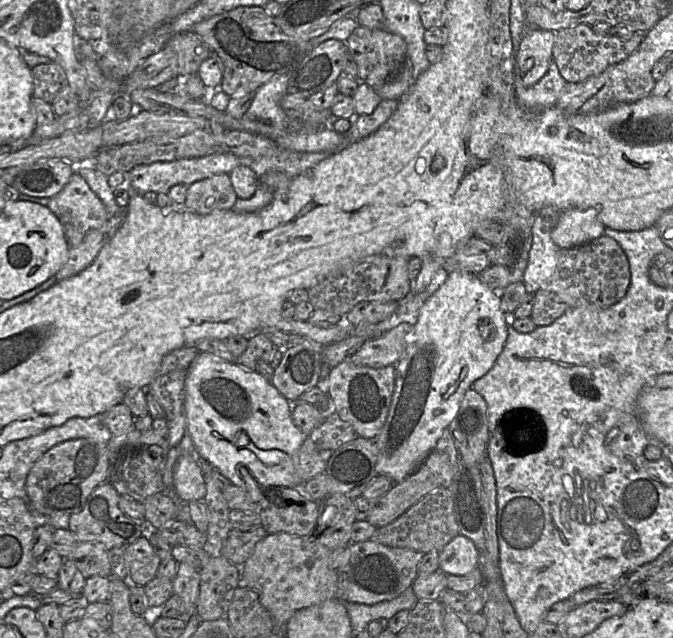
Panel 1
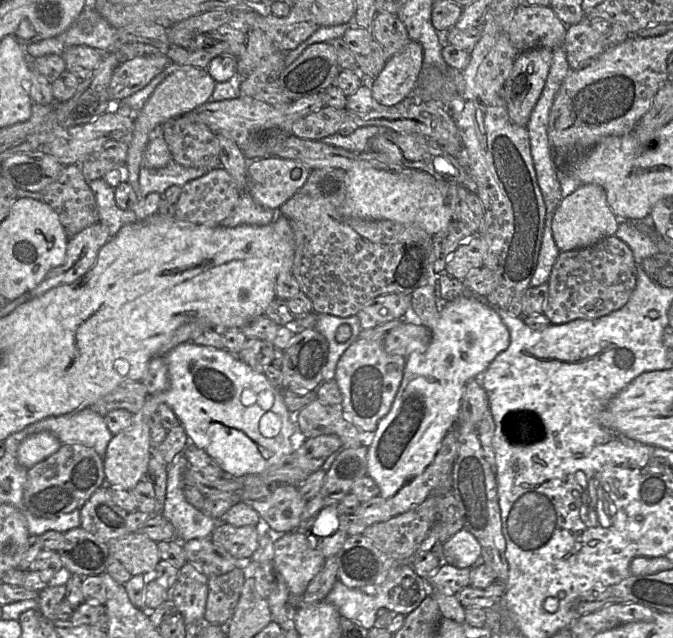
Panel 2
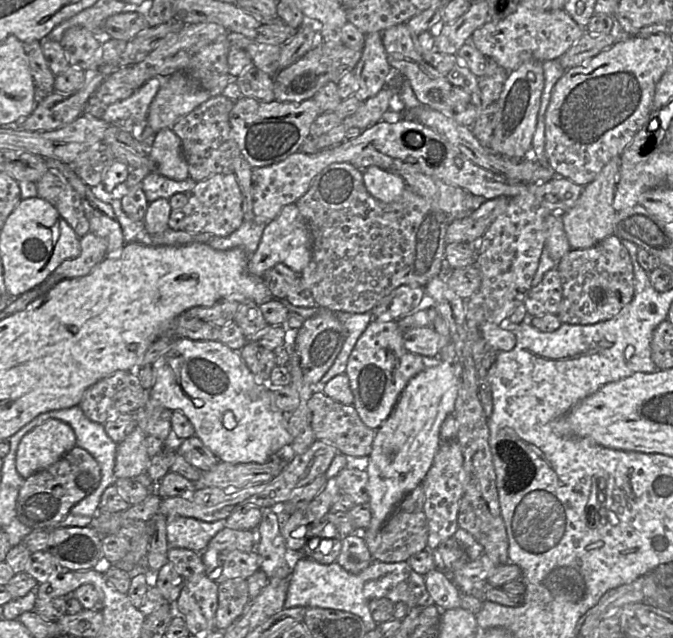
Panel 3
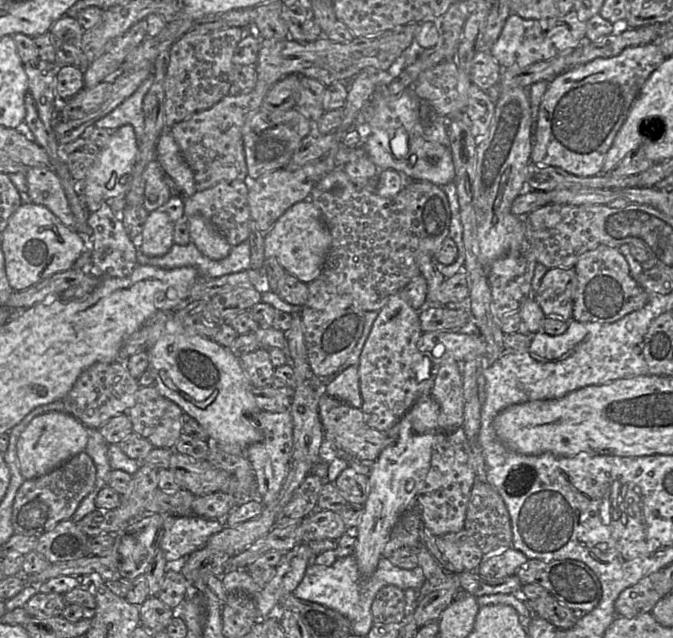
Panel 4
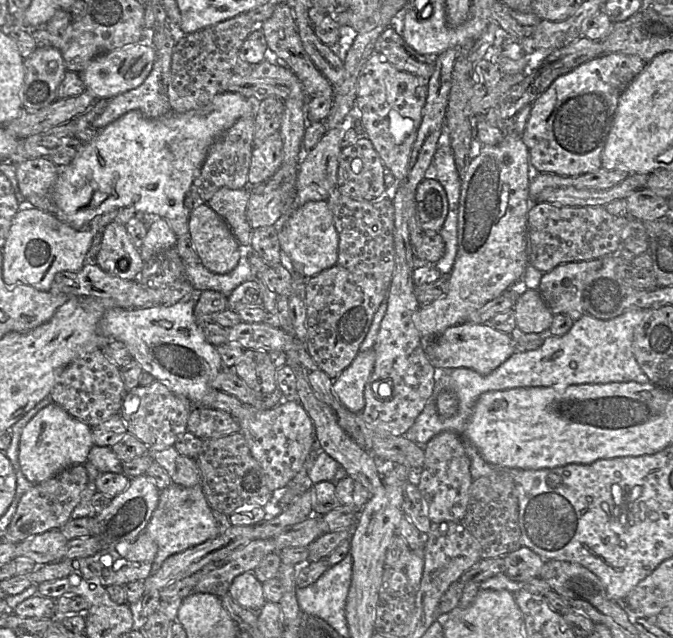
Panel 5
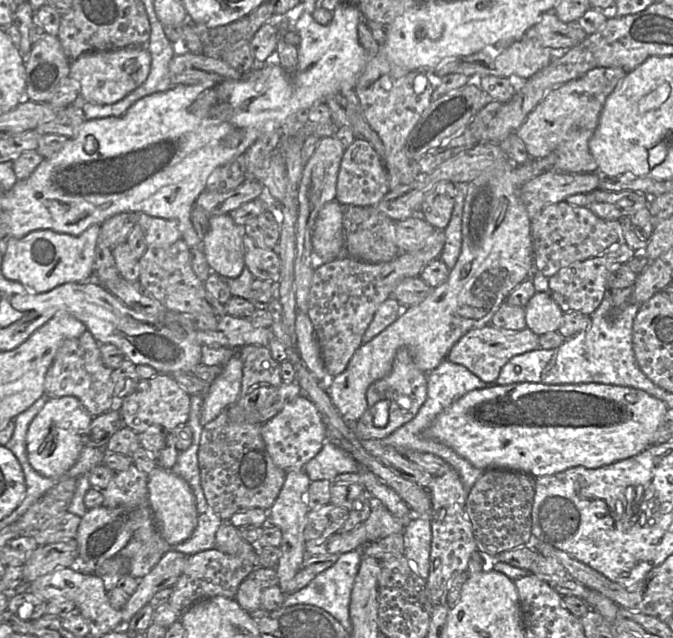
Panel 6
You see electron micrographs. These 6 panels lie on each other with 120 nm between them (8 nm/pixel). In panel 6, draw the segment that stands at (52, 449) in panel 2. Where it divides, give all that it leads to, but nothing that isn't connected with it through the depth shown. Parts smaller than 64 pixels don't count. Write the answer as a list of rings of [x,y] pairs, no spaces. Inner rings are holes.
[[[74,396],[50,398],[30,423],[26,435],[28,461],[45,477],[60,477],[76,463],[85,447],[92,416]]]

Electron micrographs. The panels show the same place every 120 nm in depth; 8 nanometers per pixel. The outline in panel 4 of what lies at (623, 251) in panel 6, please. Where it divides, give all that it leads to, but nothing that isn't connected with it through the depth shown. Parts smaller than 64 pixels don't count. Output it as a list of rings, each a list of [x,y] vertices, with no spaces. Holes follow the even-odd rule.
[[[574,266],[554,267],[547,270],[533,298],[546,316],[559,317],[565,321],[572,319],[577,275]]]

